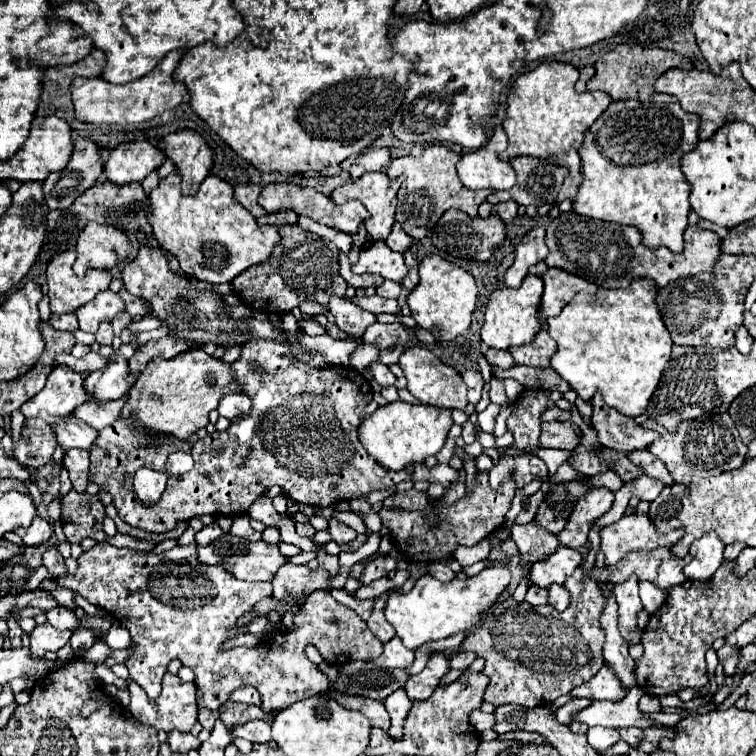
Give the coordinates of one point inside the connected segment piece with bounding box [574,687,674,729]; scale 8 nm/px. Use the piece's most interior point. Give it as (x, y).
(626, 713)

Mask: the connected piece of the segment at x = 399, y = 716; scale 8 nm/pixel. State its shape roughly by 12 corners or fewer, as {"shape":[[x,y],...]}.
{"shape":[[394,691],[384,701],[392,727],[392,739],[404,737],[404,721],[412,701],[406,691]]}

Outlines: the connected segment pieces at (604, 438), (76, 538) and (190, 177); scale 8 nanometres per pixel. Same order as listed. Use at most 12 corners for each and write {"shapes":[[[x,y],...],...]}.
{"shapes":[[[594,395],[592,425],[602,447],[648,449],[660,433]],[[96,495],[62,497],[70,543],[106,539],[104,505]],[[192,129],[158,145],[176,165],[182,195],[210,175],[214,153]]]}

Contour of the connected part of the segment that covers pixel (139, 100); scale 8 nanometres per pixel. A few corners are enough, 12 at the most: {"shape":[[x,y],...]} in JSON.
{"shape":[[184,51],[156,71],[112,85],[76,77],[76,119],[136,125],[174,109],[188,95],[172,79]]}

